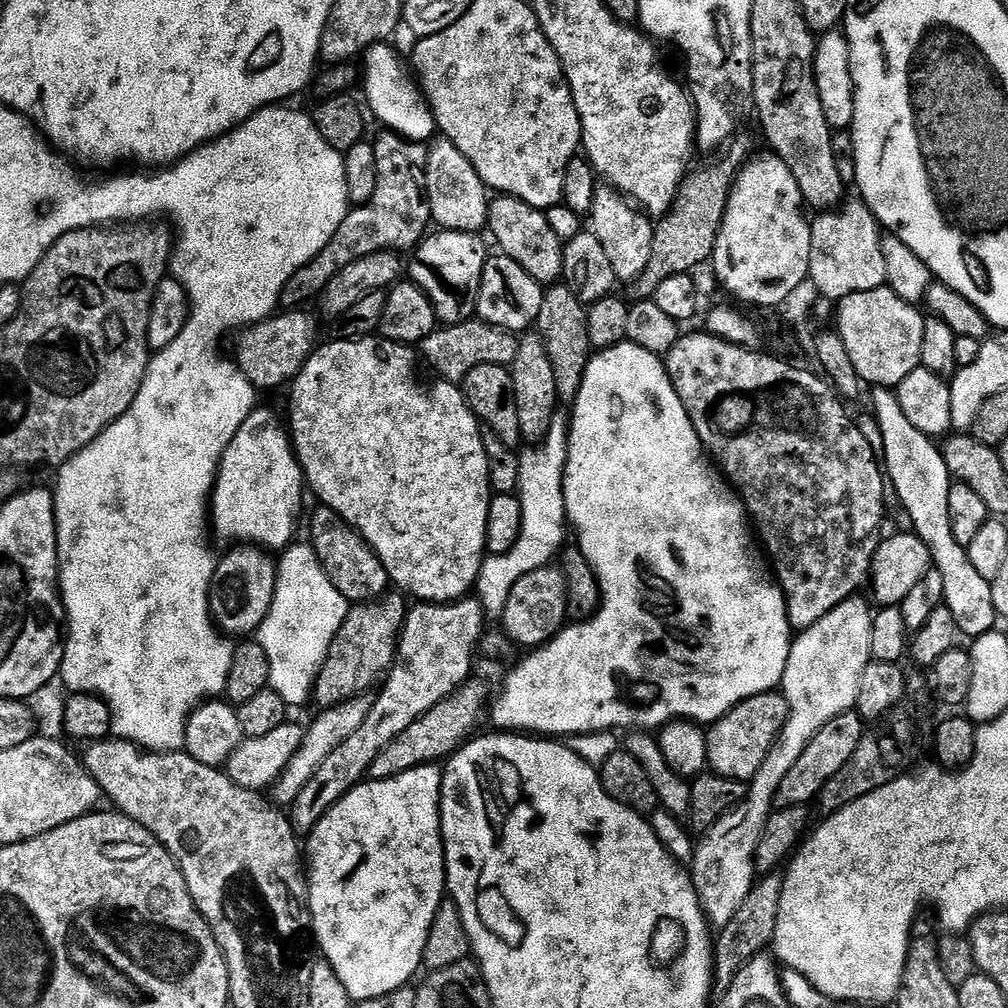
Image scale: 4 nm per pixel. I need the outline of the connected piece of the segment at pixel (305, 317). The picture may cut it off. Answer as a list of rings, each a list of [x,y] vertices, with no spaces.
[[[284,310],[271,318],[253,324],[243,333],[240,340],[240,369],[253,388],[280,388],[295,380],[312,353],[318,347],[316,340],[316,320],[308,310]]]

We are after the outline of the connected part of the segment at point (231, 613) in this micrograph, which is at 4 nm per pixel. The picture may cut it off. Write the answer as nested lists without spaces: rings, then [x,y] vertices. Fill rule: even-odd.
[[[238,546],[234,552],[228,552],[219,557],[216,569],[212,575],[212,585],[208,591],[208,610],[219,631],[229,637],[248,638],[259,633],[262,622],[274,602],[276,589],[276,560],[268,557],[265,551],[256,546]]]

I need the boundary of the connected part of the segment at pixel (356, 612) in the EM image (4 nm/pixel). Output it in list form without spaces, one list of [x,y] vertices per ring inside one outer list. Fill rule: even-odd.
[[[386,594],[371,604],[349,607],[348,616],[342,622],[330,646],[328,657],[324,659],[324,665],[316,676],[314,704],[316,700],[317,709],[337,708],[347,700],[363,697],[372,687],[375,689],[385,673],[391,669],[396,659],[400,631],[404,629],[404,620],[408,617],[409,609],[409,605],[404,604],[403,595],[392,595]]]

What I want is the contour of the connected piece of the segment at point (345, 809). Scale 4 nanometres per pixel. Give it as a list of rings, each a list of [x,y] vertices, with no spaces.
[[[423,764],[414,770],[406,770],[406,774],[398,774],[394,778],[386,778],[385,780],[374,780],[371,778],[365,779],[363,782],[351,788],[340,801],[325,814],[321,820],[312,828],[310,835],[306,840],[306,879],[308,882],[308,905],[312,911],[312,931],[316,938],[319,951],[322,953],[323,959],[328,961],[330,967],[333,968],[338,978],[342,980],[342,985],[345,986],[348,994],[353,1001],[359,1002],[369,1000],[370,998],[378,998],[382,994],[390,994],[390,990],[398,990],[405,987],[409,983],[408,980],[416,971],[421,971],[423,965],[423,950],[427,944],[427,936],[430,934],[432,923],[435,920],[435,915],[438,914],[440,904],[446,900],[446,877],[444,875],[444,837],[440,834],[440,777],[441,769],[436,764]]]

